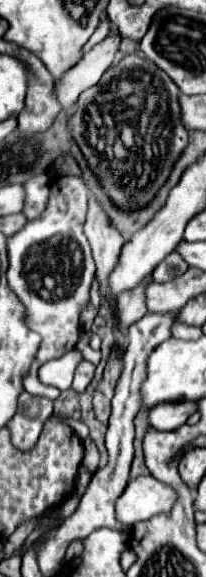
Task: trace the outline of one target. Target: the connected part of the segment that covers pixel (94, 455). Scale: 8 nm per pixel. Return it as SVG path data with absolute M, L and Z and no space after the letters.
M90 437L83 440L82 443L85 450L82 464L90 471L90 473L94 474L98 469L100 453Z

